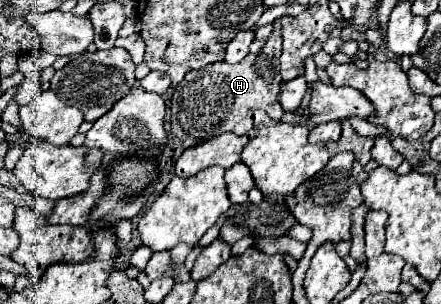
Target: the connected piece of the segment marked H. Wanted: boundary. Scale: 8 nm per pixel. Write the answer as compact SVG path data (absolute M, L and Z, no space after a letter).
M275 20L275 30L267 38L267 46L257 52L245 56L239 64L227 62L213 62L201 70L189 72L183 82L175 88L171 98L171 130L183 142L185 148L197 146L213 136L223 132L247 134L253 128L249 118L249 110L261 108L273 120L283 116L283 108L279 104L281 94L281 74L277 72L281 56L281 34L279 34L279 20Z

